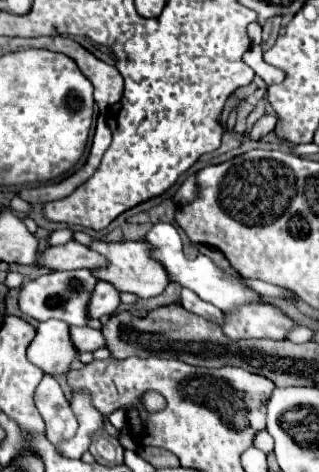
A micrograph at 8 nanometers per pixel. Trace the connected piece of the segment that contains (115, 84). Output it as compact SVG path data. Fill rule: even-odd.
M45 36L41 38L41 48L67 54L69 58L75 60L81 72L95 86L95 102L97 102L99 113L107 114L115 102L123 96L123 78L119 70L95 58L89 50L85 50L75 40L65 36Z

